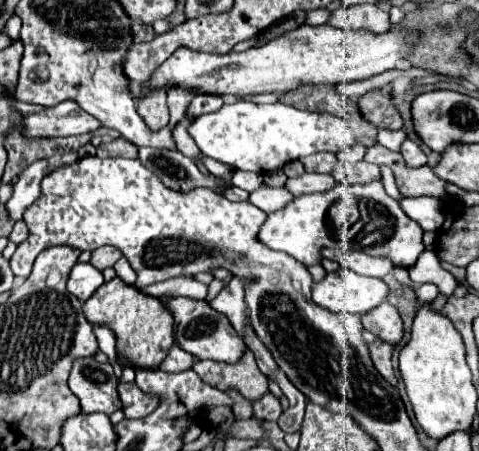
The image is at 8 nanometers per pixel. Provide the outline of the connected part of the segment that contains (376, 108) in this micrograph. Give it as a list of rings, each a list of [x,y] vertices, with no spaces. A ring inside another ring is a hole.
[[[375,88],[375,90],[369,90],[367,94],[363,94],[359,98],[357,106],[359,106],[361,114],[375,126],[383,126],[383,128],[391,128],[391,130],[397,130],[403,126],[403,118],[393,104],[393,96],[389,92],[383,92],[381,88]]]

